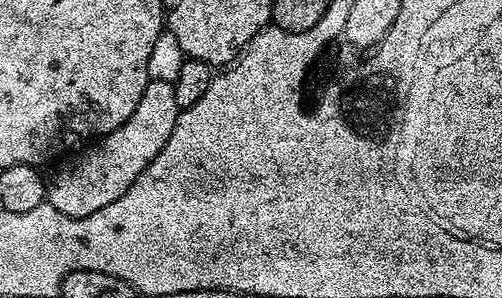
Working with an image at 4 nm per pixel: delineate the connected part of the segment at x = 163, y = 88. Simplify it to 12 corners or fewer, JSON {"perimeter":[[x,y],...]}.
{"perimeter":[[151,77],[120,128],[67,157],[46,197],[83,218],[168,144],[173,81]]}

